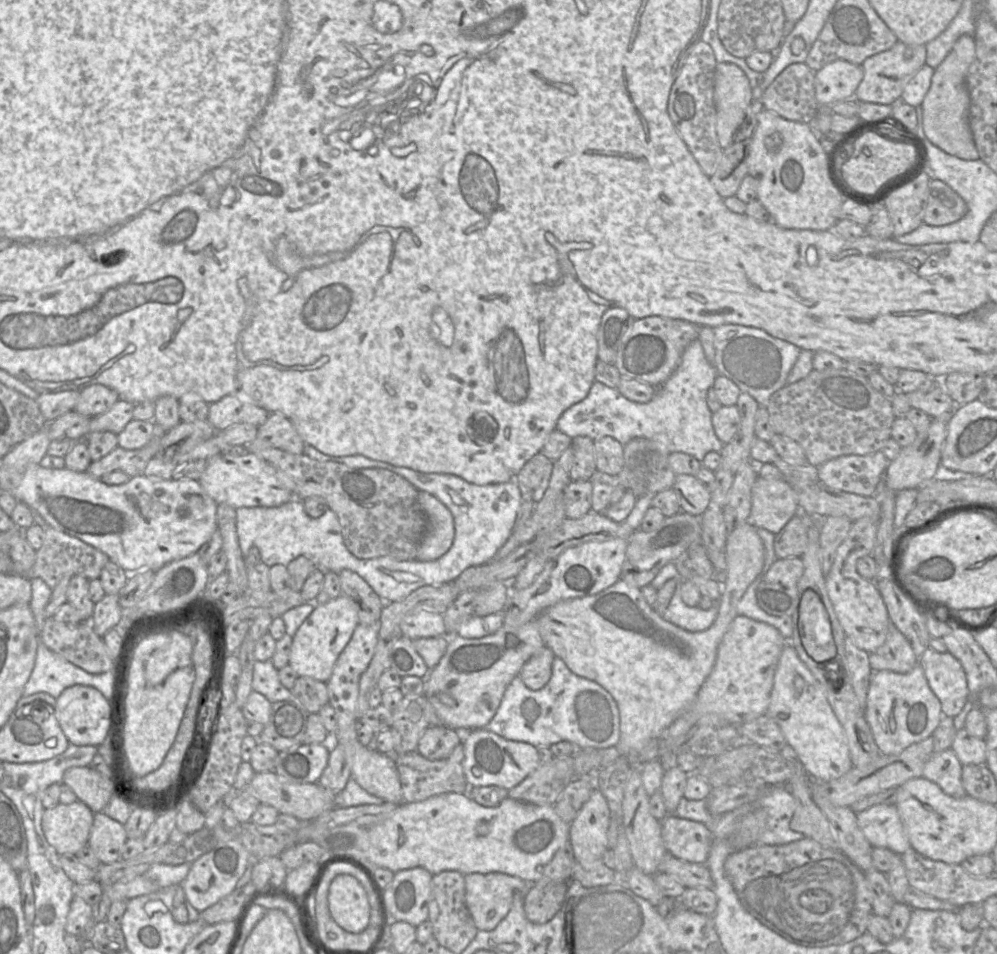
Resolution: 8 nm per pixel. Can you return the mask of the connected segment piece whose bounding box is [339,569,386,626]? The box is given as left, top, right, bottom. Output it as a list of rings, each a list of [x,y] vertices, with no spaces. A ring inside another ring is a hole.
[[[344,569],[339,577],[342,594],[356,603],[359,624],[370,626],[378,623],[386,602],[357,573]]]

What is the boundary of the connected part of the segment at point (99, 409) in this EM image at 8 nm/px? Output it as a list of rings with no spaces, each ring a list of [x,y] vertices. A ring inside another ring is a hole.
[[[92,384],[80,390],[78,402],[73,409],[92,418],[105,413],[119,400],[118,394],[102,384]]]

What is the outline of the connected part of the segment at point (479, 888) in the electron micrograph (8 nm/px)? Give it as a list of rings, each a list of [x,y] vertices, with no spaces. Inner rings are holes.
[[[492,872],[464,875],[466,905],[478,930],[493,930],[511,909],[516,892],[526,895],[531,883]]]

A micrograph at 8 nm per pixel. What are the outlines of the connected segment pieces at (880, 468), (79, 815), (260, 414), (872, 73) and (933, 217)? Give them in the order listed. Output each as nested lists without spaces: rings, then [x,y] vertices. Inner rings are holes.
[[[881,451],[844,455],[817,466],[819,481],[834,489],[860,496],[873,496],[882,482],[889,460]]]
[[[79,800],[44,809],[42,830],[46,840],[59,855],[76,854],[88,845],[94,814]]]
[[[226,395],[209,404],[207,420],[216,431],[227,429],[237,423],[247,423],[256,427],[262,425],[269,412],[237,395]]]
[[[897,41],[890,49],[869,56],[862,63],[864,76],[858,85],[854,98],[858,101],[893,105],[900,100],[904,84],[924,64],[926,64],[926,46],[905,44]]]
[[[931,178],[922,222],[944,226],[960,220],[967,212],[965,201],[946,183]]]

